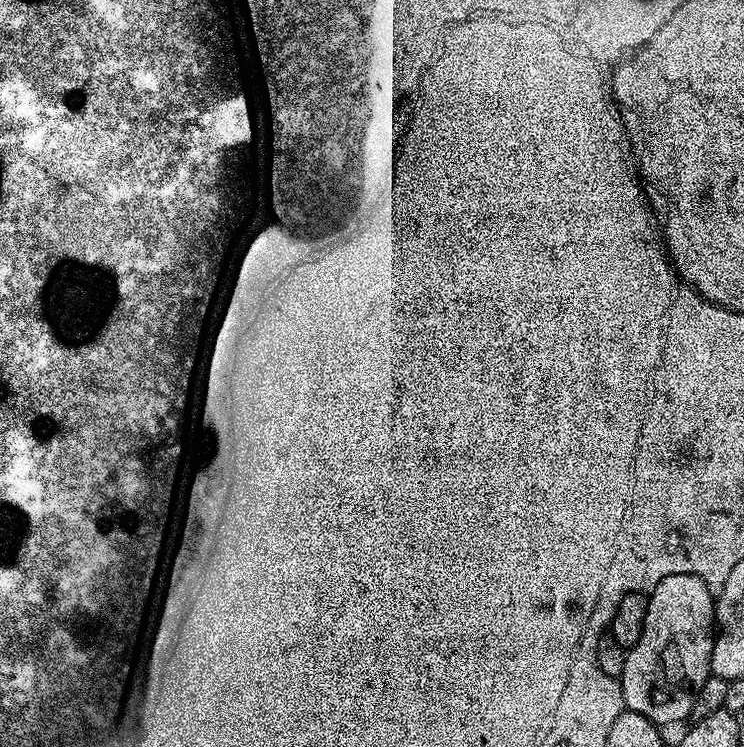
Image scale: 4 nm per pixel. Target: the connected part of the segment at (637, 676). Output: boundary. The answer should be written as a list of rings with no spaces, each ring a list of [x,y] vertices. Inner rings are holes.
[[[670,574],[670,578],[662,578],[662,582],[658,582],[658,586],[651,589],[644,629],[636,645],[627,649],[624,674],[619,677],[620,687],[624,689],[624,706],[627,711],[642,714],[653,720],[657,726],[676,724],[679,720],[687,721],[691,717],[696,696],[712,670],[712,645],[718,628],[716,602],[717,597],[710,585],[694,574]]]

